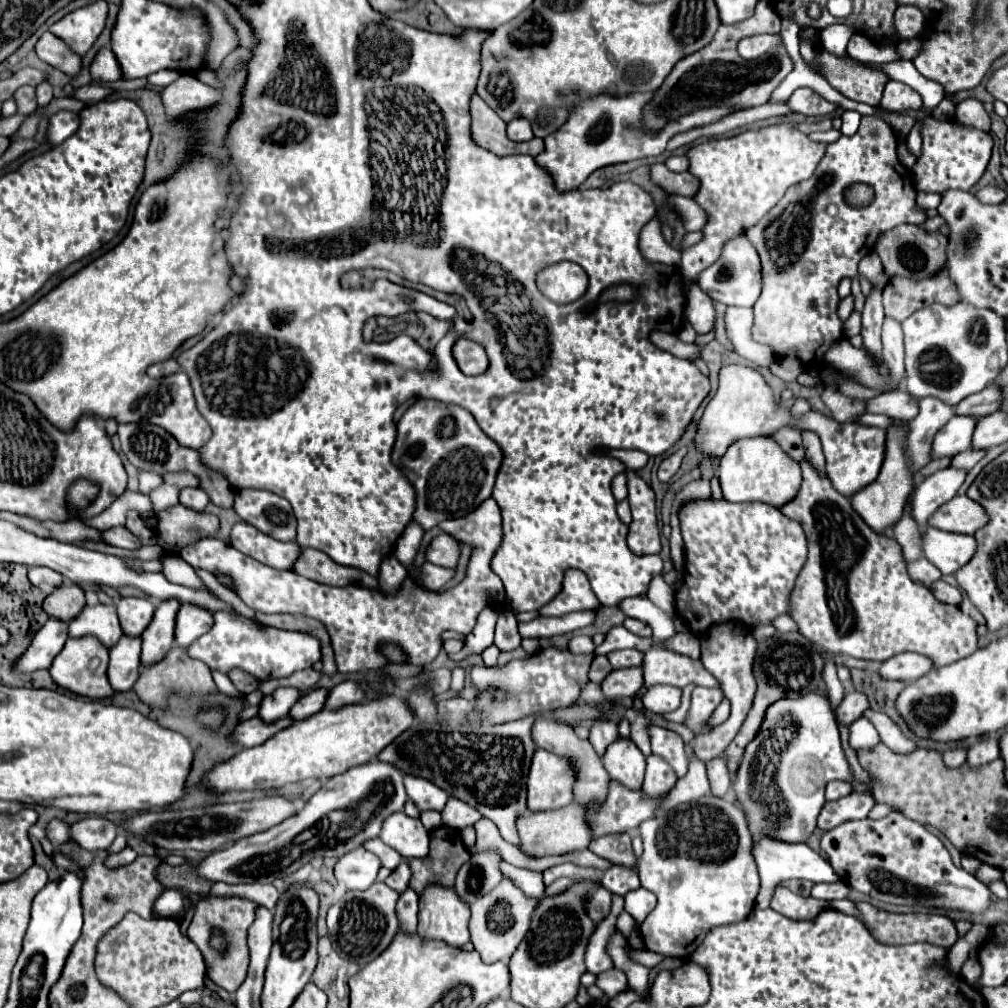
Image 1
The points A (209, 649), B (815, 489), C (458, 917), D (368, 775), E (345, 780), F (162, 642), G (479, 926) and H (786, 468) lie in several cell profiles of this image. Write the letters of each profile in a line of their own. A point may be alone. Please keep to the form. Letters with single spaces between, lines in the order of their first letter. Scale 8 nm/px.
A
B
C
D E
F
G
H

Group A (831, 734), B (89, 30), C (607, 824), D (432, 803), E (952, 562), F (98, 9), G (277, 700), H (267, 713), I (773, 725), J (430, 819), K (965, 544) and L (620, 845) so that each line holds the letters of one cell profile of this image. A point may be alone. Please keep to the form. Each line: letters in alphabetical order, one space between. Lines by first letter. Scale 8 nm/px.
A I
B F
C
D
E K
G H
J
L

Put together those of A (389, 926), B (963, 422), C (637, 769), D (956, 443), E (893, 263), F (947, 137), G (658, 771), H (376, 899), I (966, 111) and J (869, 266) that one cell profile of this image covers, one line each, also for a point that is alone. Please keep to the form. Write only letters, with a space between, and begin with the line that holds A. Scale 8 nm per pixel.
A H
B D
C
E
F
G
I
J

